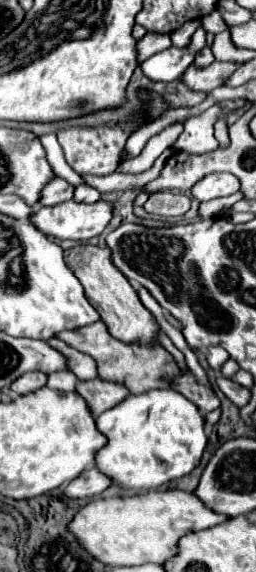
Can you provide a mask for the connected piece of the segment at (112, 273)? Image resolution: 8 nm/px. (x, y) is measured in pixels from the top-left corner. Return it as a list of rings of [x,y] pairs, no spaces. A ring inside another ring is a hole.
[[[78,244],[64,252],[66,266],[74,272],[74,276],[80,280],[86,298],[94,306],[94,310],[100,314],[100,320],[108,326],[108,332],[122,340],[122,342],[142,342],[150,344],[156,342],[156,318],[142,306],[136,290],[130,286],[128,278],[112,264],[110,248],[94,246],[94,244]]]

